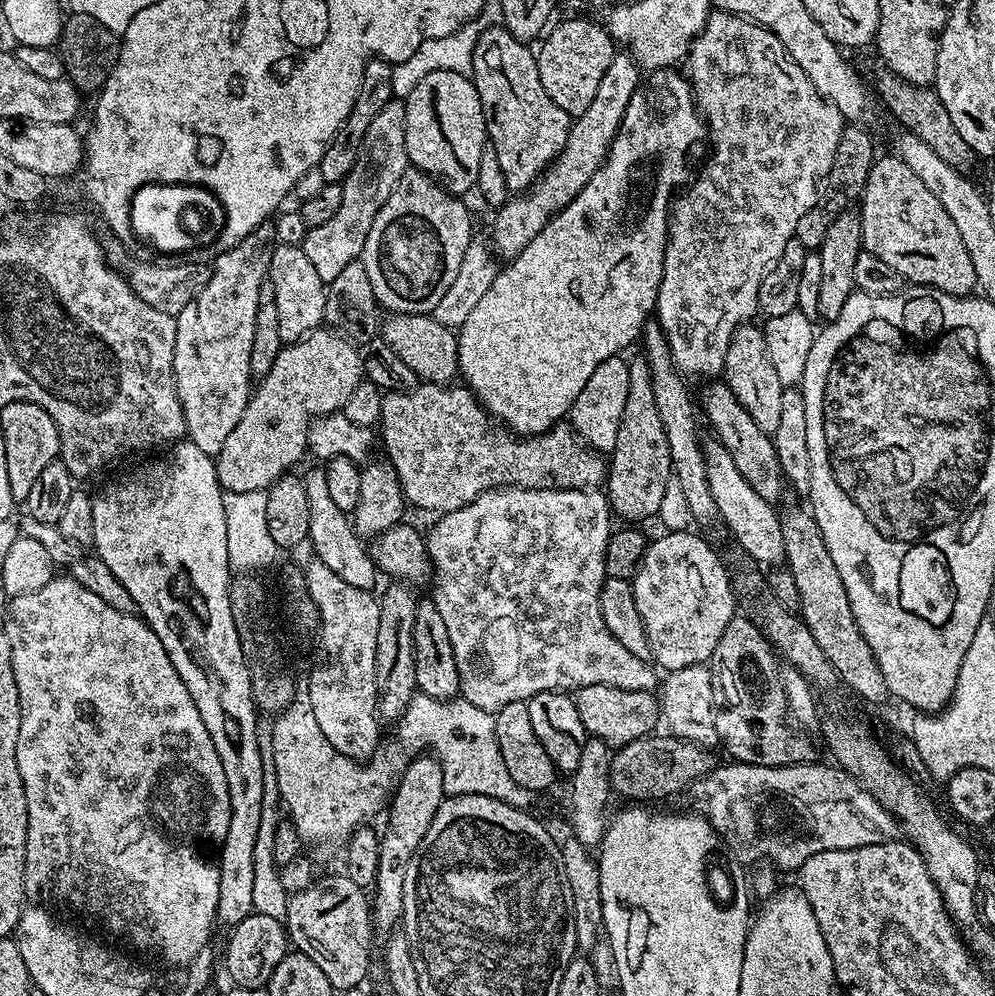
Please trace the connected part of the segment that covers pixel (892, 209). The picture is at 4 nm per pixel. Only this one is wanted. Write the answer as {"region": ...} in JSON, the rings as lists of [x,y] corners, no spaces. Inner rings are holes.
{"region":[[[881,155],[872,161],[864,195],[858,204],[864,239],[863,251],[882,258],[882,262],[903,272],[905,281],[913,285],[937,288],[951,296],[973,295],[978,288],[974,263],[970,260],[970,254],[966,254],[966,245],[962,243],[962,234],[958,234],[958,226],[954,226],[954,218],[950,218],[942,202],[938,202],[938,198],[934,198],[934,194],[926,190],[922,178],[918,178],[918,174],[914,174],[914,170],[910,170],[910,166],[906,166],[899,155],[891,155]]]}

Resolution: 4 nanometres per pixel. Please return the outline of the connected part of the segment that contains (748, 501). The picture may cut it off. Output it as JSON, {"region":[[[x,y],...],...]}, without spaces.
{"region":[[[718,442],[705,447],[704,462],[706,464],[706,482],[710,482],[710,494],[714,494],[714,503],[720,511],[722,524],[732,531],[736,544],[749,556],[749,561],[757,565],[780,566],[784,561],[784,543],[782,542],[781,513],[775,512],[773,505],[759,497],[757,492],[742,478],[741,471],[734,464],[734,458]]]}

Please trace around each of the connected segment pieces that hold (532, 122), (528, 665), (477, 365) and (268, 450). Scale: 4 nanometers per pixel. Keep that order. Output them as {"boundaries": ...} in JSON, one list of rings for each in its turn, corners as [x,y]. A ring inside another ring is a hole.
{"boundaries":[[[[503,26],[485,27],[474,46],[472,84],[478,90],[486,118],[488,143],[494,146],[509,193],[532,187],[541,172],[566,146],[573,117],[546,94],[538,74],[537,53]]],[[[549,486],[546,488],[491,488],[489,492],[482,493],[478,498],[474,498],[474,502],[470,502],[466,506],[462,506],[453,512],[443,513],[439,517],[440,520],[432,529],[427,529],[426,539],[428,542],[428,556],[432,560],[432,576],[434,583],[431,585],[432,592],[430,598],[438,606],[438,614],[442,614],[442,626],[446,626],[446,630],[450,634],[450,646],[454,646],[454,662],[458,664],[458,678],[460,679],[460,696],[463,703],[473,704],[482,710],[490,713],[499,712],[502,706],[510,706],[510,702],[518,702],[519,700],[527,701],[531,696],[538,695],[539,692],[555,692],[557,690],[575,690],[582,686],[614,686],[618,690],[642,690],[643,692],[652,692],[657,687],[658,676],[656,680],[657,669],[653,667],[649,661],[642,658],[634,658],[634,654],[630,654],[630,650],[626,650],[626,646],[622,646],[622,642],[618,642],[618,638],[614,638],[614,634],[610,634],[610,630],[606,630],[606,622],[602,618],[602,606],[600,605],[600,595],[602,594],[602,586],[608,579],[606,574],[606,544],[611,538],[614,531],[614,523],[612,524],[614,513],[612,506],[608,502],[608,497],[603,491],[589,490],[587,488],[565,488],[563,486]]],[[[664,70],[652,81],[637,88],[630,98],[630,106],[626,106],[626,114],[620,123],[618,134],[612,143],[612,149],[604,159],[604,165],[582,186],[582,190],[574,199],[562,209],[558,215],[549,220],[548,225],[538,233],[522,250],[522,254],[515,256],[513,260],[507,261],[497,271],[490,290],[470,310],[470,318],[458,330],[456,345],[460,351],[459,375],[464,376],[463,383],[475,393],[480,405],[484,407],[489,416],[495,418],[505,429],[511,430],[518,436],[537,436],[548,432],[561,423],[571,413],[574,406],[574,398],[582,394],[582,386],[590,379],[590,374],[606,362],[606,358],[621,355],[632,343],[641,339],[645,324],[656,310],[656,299],[662,282],[662,270],[664,269],[664,251],[668,245],[668,218],[670,205],[674,197],[685,186],[692,183],[702,161],[706,156],[706,141],[710,133],[706,127],[706,121],[696,107],[696,98],[692,94],[692,85],[688,83],[683,75],[680,76],[676,70]]],[[[321,326],[300,340],[285,343],[280,349],[270,374],[259,377],[254,391],[249,395],[248,405],[234,430],[230,430],[222,450],[214,457],[218,482],[225,492],[262,492],[279,476],[291,473],[292,468],[308,452],[308,428],[317,416],[332,415],[343,409],[357,386],[364,378],[363,355],[349,339]]]]}

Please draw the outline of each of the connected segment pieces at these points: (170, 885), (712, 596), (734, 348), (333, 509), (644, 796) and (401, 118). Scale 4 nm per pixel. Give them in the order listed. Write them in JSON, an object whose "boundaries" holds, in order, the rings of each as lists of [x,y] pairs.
{"boundaries":[[[[57,575],[42,590],[30,590],[30,594],[11,597],[6,613],[8,625],[6,631],[10,638],[10,650],[12,651],[12,665],[14,666],[14,682],[18,682],[18,702],[20,703],[20,729],[18,730],[18,774],[22,774],[22,786],[26,790],[26,810],[28,811],[28,837],[26,838],[26,862],[24,863],[24,895],[29,901],[49,909],[65,908],[68,912],[81,912],[92,920],[97,920],[108,932],[113,932],[120,940],[125,940],[132,948],[140,952],[153,952],[161,956],[168,964],[181,964],[187,966],[196,961],[198,950],[209,947],[208,939],[212,936],[212,924],[217,923],[216,907],[218,906],[218,878],[220,877],[220,851],[224,845],[226,826],[230,826],[230,790],[226,786],[226,773],[222,771],[222,762],[218,758],[218,750],[214,750],[214,742],[210,742],[210,733],[206,731],[206,725],[198,714],[198,706],[194,706],[194,698],[190,698],[190,690],[178,678],[178,670],[174,670],[174,662],[166,654],[162,642],[158,642],[158,634],[150,630],[150,626],[144,623],[139,615],[131,612],[119,612],[114,606],[106,606],[98,594],[86,590],[71,575]]],[[[692,530],[682,532],[665,531],[664,536],[660,536],[657,540],[653,539],[648,545],[648,549],[644,552],[642,562],[638,566],[636,575],[632,577],[630,583],[632,585],[632,597],[636,603],[638,614],[644,623],[644,629],[648,635],[648,645],[652,648],[652,660],[655,661],[665,673],[673,672],[674,670],[682,670],[686,666],[694,666],[695,664],[708,664],[711,661],[714,650],[718,646],[718,638],[722,638],[722,630],[726,630],[726,626],[731,622],[733,616],[738,612],[738,601],[736,594],[732,590],[732,580],[730,572],[724,569],[724,564],[720,561],[720,556],[703,540],[700,536],[695,536]]],[[[749,322],[740,325],[730,342],[730,350],[726,352],[726,362],[722,373],[723,383],[742,402],[742,406],[754,418],[754,422],[764,432],[775,434],[778,430],[778,421],[782,415],[782,394],[785,387],[778,380],[778,371],[767,352],[767,340],[764,337],[763,327],[756,326]]],[[[316,467],[310,469],[306,474],[303,473],[302,476],[306,486],[306,498],[310,501],[308,540],[313,550],[316,551],[313,553],[317,559],[326,562],[326,566],[330,566],[330,570],[334,570],[334,574],[338,574],[338,578],[346,582],[346,586],[358,586],[362,590],[372,592],[375,589],[378,569],[372,560],[371,551],[366,547],[362,537],[356,533],[349,513],[338,510],[338,505],[331,500],[323,467]]],[[[653,734],[643,736],[626,746],[612,752],[612,765],[608,771],[608,783],[611,791],[625,796],[628,802],[648,802],[644,800],[660,800],[663,796],[672,796],[675,792],[683,793],[691,788],[695,780],[702,779],[712,771],[713,753],[707,748],[699,748],[674,735]]],[[[394,98],[386,102],[378,114],[374,114],[374,122],[370,122],[370,130],[366,130],[366,138],[362,138],[358,158],[354,158],[354,167],[350,174],[346,174],[342,185],[342,206],[338,206],[330,222],[309,228],[306,234],[302,247],[318,278],[329,282],[346,266],[361,259],[366,246],[366,234],[370,234],[370,226],[374,226],[378,210],[386,206],[386,198],[390,198],[394,186],[409,168],[404,100]]]]}

